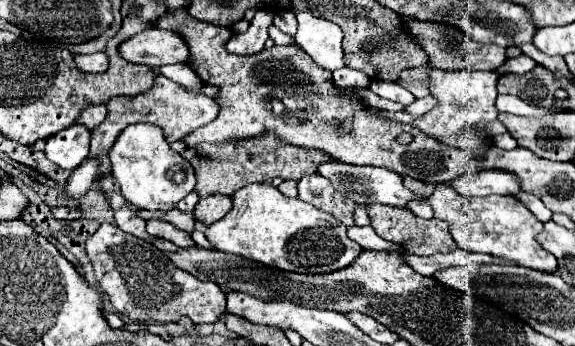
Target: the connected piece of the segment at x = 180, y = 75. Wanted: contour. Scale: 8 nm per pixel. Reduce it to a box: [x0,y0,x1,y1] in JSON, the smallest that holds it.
[160,64,202,90]

